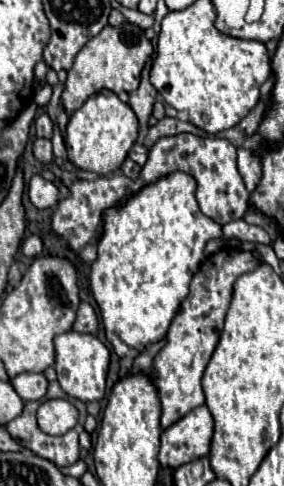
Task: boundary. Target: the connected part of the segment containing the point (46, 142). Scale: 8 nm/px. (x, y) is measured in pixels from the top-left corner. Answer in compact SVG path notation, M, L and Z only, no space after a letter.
M36 139L34 141L34 157L42 163L52 161L52 143L50 143L50 139Z

